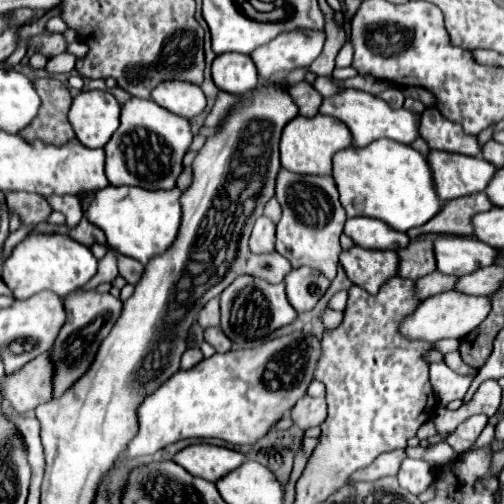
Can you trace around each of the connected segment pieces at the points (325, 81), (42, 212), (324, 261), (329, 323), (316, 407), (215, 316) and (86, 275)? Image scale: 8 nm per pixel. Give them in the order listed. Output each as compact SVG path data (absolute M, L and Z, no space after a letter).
M318 76L318 78L316 78L316 82L314 82L312 86L314 86L314 90L318 90L318 92L320 92L320 96L324 96L324 98L336 96L338 92L342 92L342 90L344 90L340 84L336 84L336 82L334 82L334 78L332 78L332 76Z
M10 192L6 196L6 202L12 210L16 210L22 224L40 224L40 222L46 222L48 216L52 214L52 208L46 202L46 198L42 198L38 194Z
M282 168L276 180L276 198L282 206L282 218L276 228L276 252L290 260L292 268L310 266L326 278L336 276L340 234L346 222L346 212L338 198L338 188L332 176L304 176Z
M326 310L324 312L324 328L326 330L332 330L332 328L338 328L340 324L342 324L342 318L344 318L344 314L342 312L334 312L334 310Z
M304 396L292 408L292 420L298 428L308 430L312 426L320 426L326 420L326 400Z
M212 298L198 314L198 324L202 328L210 328L210 326L218 326L220 324L220 300Z
M38 234L24 238L2 264L2 278L12 290L14 298L30 298L42 290L56 292L58 296L68 296L76 288L84 286L96 274L98 260L84 244L70 240L60 234Z

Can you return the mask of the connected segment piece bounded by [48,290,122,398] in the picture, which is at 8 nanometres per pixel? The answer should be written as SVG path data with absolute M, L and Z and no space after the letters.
M90 290L90 292L74 292L68 298L64 298L64 308L68 312L66 324L62 326L54 346L48 350L50 360L54 364L54 378L52 378L54 398L60 398L74 382L78 382L88 372L102 340L108 336L114 322L120 318L122 302L112 294L98 294Z

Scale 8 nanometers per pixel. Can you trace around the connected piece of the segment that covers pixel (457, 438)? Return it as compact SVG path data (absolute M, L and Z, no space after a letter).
M474 414L474 416L470 416L468 420L464 420L464 422L446 438L446 442L452 446L454 452L464 452L464 450L468 450L468 448L478 440L478 436L480 436L480 432L484 430L486 422L488 422L488 416L484 416L484 414Z

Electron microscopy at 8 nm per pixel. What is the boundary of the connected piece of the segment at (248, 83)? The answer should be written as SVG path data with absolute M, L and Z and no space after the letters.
M220 54L212 62L214 84L230 94L248 96L258 86L258 72L246 54Z

